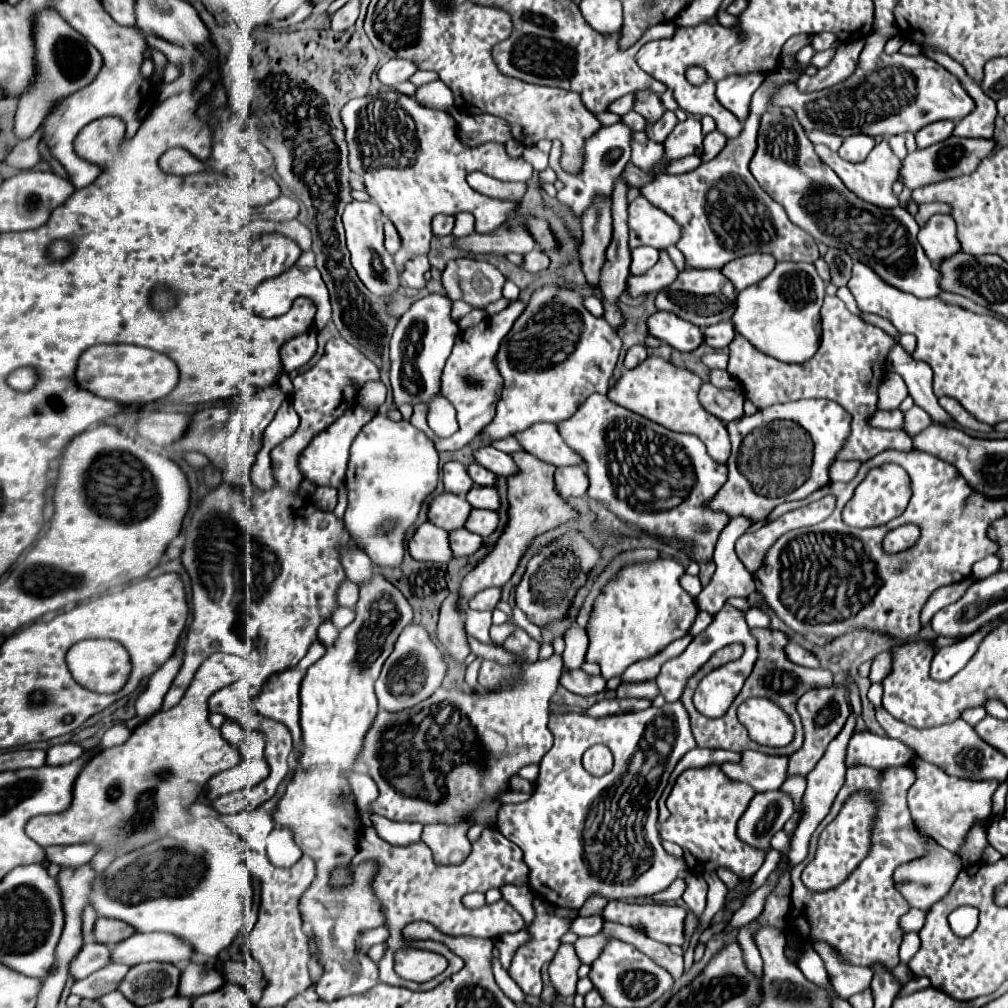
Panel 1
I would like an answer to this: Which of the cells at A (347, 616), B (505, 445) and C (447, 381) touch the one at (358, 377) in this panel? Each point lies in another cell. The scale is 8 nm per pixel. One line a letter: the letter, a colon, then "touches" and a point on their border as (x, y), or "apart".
A: touches (334, 611)
B: apart
C: apart

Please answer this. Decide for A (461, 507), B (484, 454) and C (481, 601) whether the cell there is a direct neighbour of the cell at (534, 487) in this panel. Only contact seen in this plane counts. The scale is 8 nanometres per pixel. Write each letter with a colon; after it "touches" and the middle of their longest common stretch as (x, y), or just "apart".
A: apart
B: touches (516, 465)
C: touches (481, 591)

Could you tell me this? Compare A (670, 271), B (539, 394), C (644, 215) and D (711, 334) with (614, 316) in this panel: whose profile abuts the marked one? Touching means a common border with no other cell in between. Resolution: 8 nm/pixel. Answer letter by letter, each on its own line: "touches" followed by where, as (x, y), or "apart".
A: touches (626, 281)
B: touches (609, 323)
C: touches (628, 227)
D: apart

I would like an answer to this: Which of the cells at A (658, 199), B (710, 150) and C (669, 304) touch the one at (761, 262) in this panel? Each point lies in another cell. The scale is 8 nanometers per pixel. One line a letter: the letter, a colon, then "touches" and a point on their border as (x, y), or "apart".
A: touches (748, 254)
B: apart
C: touches (729, 280)

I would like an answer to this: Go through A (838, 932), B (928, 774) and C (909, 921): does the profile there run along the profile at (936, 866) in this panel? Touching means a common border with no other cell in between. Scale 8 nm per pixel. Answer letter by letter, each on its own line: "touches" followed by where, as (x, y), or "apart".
A: touches (904, 864)
B: touches (945, 848)
C: touches (920, 908)

